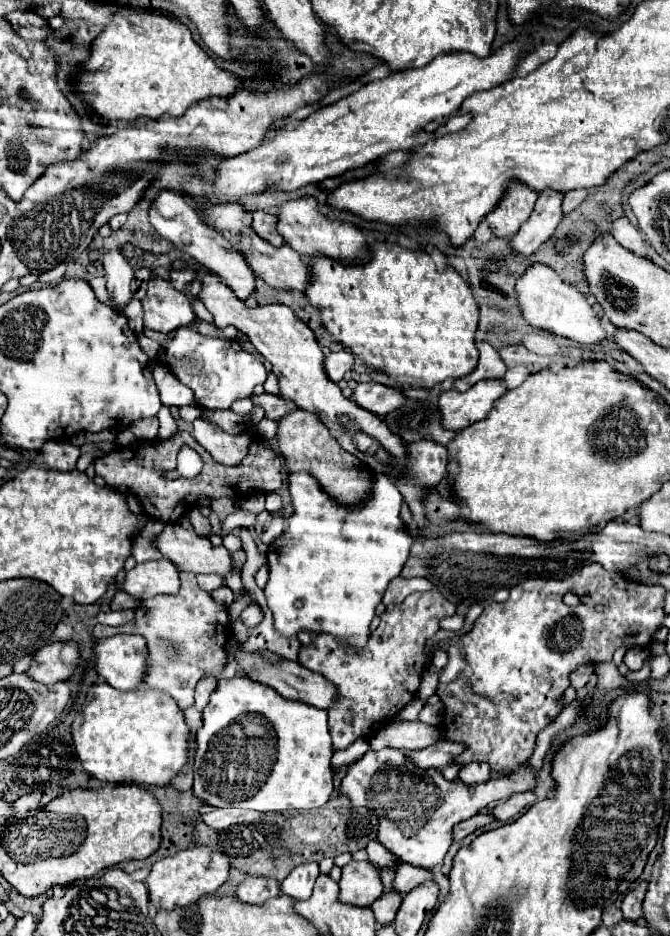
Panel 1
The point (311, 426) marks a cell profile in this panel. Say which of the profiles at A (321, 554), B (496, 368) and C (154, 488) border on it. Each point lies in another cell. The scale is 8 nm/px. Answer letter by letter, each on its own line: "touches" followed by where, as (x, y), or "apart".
A: touches (329, 494)
B: apart
C: touches (281, 459)

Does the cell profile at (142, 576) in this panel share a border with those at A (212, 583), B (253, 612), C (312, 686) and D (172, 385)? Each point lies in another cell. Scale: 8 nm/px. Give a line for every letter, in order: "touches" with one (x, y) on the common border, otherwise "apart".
A: apart
B: apart
C: apart
D: apart

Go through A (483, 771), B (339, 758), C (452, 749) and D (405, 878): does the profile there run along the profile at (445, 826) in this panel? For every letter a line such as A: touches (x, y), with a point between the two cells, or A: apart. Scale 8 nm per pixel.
A: touches (474, 783)
B: touches (358, 758)
C: touches (419, 767)
D: touches (417, 866)

